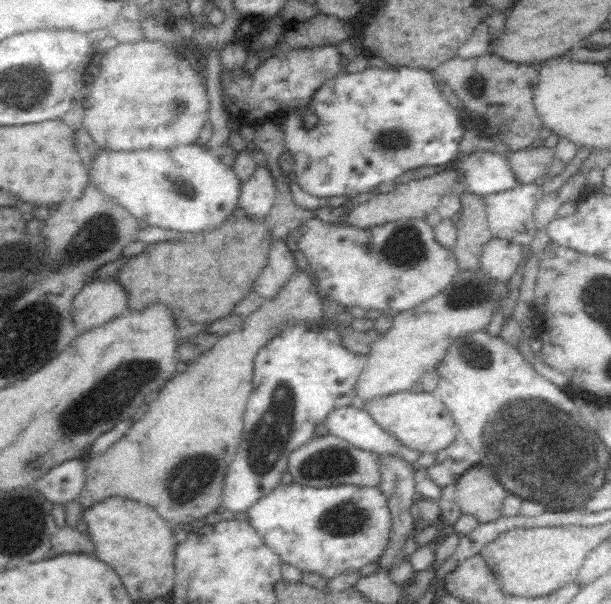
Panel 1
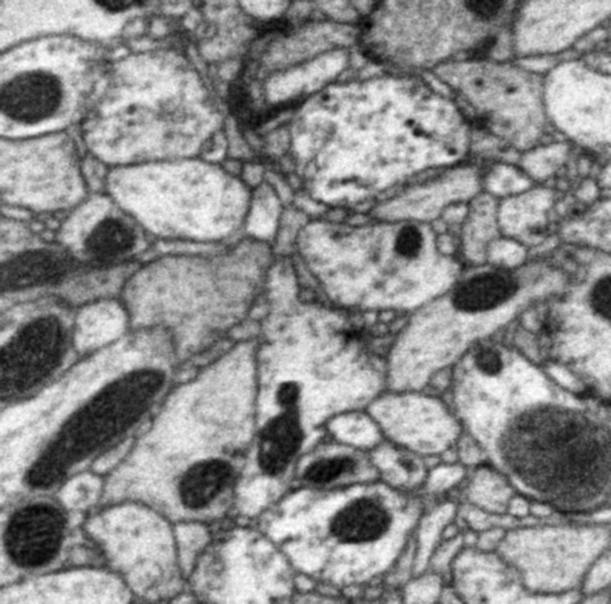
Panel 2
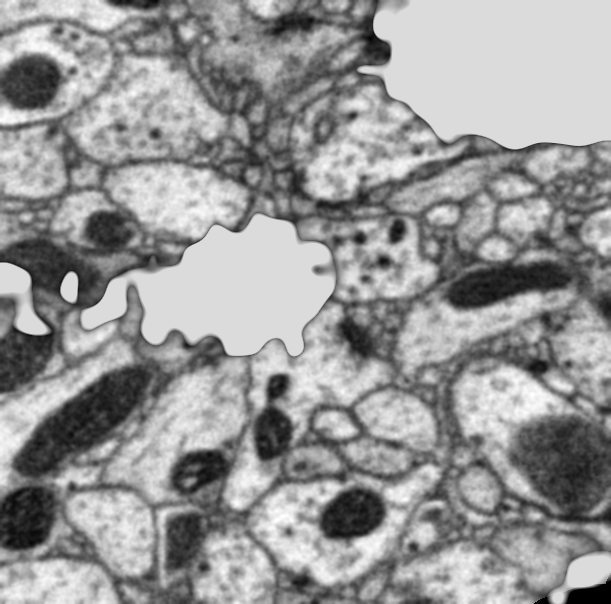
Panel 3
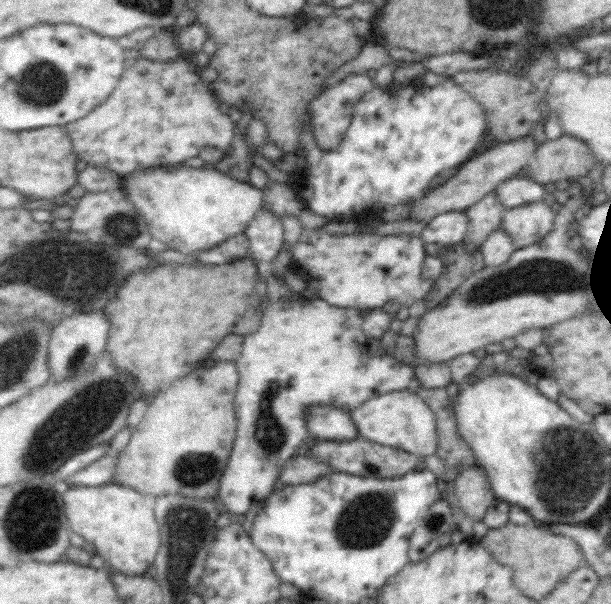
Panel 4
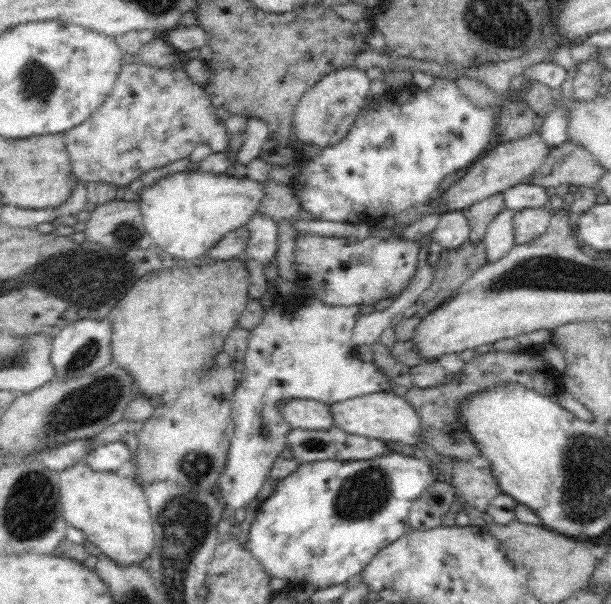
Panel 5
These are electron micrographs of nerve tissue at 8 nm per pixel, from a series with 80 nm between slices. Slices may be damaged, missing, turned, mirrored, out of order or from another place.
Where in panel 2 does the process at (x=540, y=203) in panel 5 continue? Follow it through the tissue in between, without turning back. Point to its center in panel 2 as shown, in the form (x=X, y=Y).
(x=504, y=181)

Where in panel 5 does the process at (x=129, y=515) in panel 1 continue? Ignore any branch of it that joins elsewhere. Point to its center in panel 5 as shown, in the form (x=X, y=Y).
(x=113, y=513)

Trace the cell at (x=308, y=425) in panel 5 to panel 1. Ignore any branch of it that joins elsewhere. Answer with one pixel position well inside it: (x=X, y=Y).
(x=352, y=424)

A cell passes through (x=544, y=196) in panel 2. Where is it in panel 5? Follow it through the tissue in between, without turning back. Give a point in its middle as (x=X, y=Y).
(x=528, y=225)

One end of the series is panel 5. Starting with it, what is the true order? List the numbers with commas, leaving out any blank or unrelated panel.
5, 4, 3, 2, 1

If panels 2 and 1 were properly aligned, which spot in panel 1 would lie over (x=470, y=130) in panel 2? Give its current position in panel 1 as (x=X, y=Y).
(x=468, y=130)

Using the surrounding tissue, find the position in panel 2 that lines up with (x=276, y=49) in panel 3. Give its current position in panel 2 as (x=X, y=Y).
(x=276, y=48)

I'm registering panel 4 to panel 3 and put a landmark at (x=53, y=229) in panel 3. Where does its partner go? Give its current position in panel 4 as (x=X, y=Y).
(x=64, y=228)

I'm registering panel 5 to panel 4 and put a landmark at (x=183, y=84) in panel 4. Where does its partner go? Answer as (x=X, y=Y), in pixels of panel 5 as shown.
(x=179, y=80)

